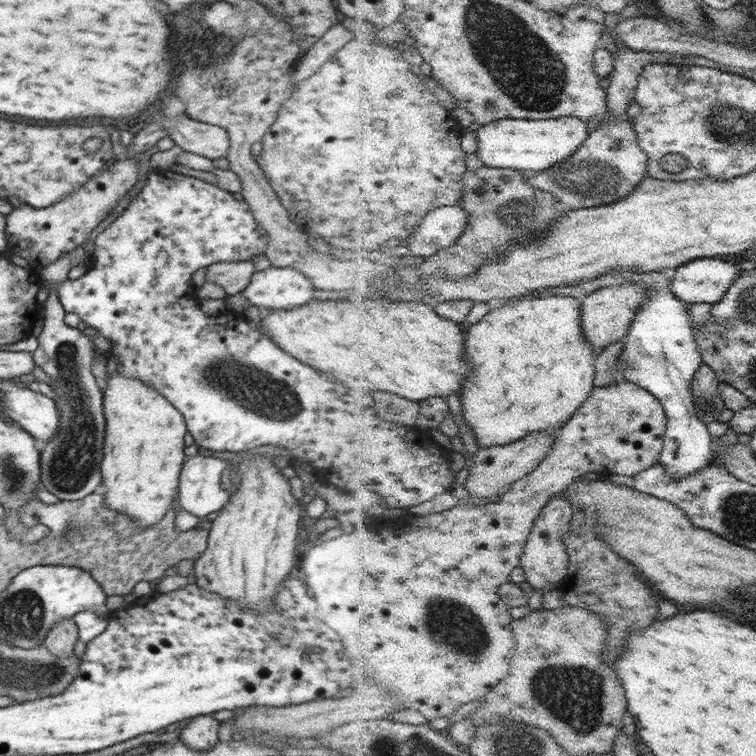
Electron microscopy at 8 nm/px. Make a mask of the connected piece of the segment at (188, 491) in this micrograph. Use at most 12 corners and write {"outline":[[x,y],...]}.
{"outline":[[188,458],[175,507],[198,518],[231,497],[220,487],[229,463]]}

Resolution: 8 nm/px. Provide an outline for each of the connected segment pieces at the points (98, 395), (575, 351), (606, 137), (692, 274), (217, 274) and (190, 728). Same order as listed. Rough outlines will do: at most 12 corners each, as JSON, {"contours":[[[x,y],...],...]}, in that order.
{"contours":[[[84,243],[37,269],[50,288],[33,359],[52,380],[57,435],[41,484],[60,501],[101,484],[107,427],[96,347],[54,292]],[[582,296],[516,299],[467,335],[484,448],[562,427],[598,352]],[[620,45],[604,122],[529,182],[565,211],[630,197],[650,156],[630,117],[656,54]],[[698,258],[676,269],[686,303],[716,305],[742,278],[740,264]],[[252,260],[216,262],[205,280],[227,295],[247,288],[255,272]],[[210,715],[188,722],[179,738],[194,750],[219,741],[220,722]]]}

